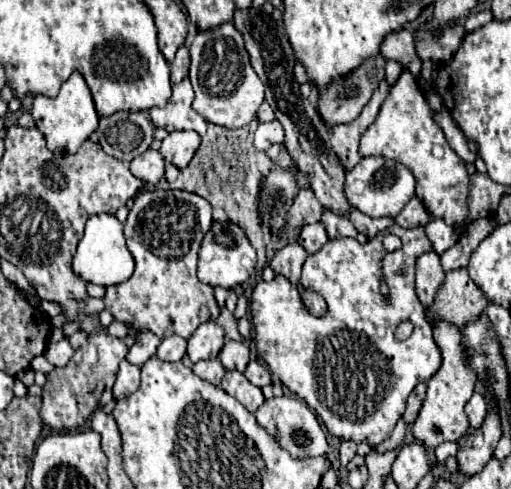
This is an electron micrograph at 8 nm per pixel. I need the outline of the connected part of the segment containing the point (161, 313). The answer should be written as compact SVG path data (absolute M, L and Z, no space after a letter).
M144 191L134 199L134 207L128 213L128 219L124 223L124 235L128 249L136 261L134 275L114 287L106 287L104 303L106 309L114 315L116 321L132 323L140 331L152 331L156 337L164 339L170 335L180 335L188 339L192 331L196 331L198 325L216 319L220 309L216 305L216 299L212 295L212 287L204 285L196 277L196 261L198 261L198 249L200 243L212 225L212 207L206 199L186 193L186 191Z

